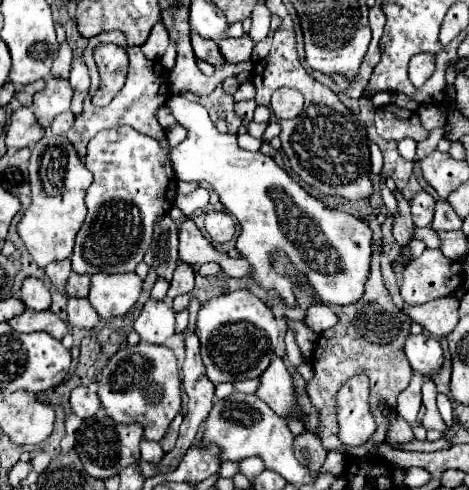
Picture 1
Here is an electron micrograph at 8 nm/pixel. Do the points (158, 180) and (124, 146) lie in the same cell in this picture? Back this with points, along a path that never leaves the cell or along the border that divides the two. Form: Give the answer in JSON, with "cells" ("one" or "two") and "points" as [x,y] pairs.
{"cells":"one","points":[[145,174],[130,161]]}

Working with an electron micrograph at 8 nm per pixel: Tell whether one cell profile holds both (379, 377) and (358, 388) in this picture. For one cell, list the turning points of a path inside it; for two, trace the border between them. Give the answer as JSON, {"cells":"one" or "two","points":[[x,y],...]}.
{"cells":"two","points":[[336,401],[338,391],[352,377],[359,374],[364,374],[368,377],[370,409],[377,429],[374,436],[366,444],[360,444],[351,448]]}

